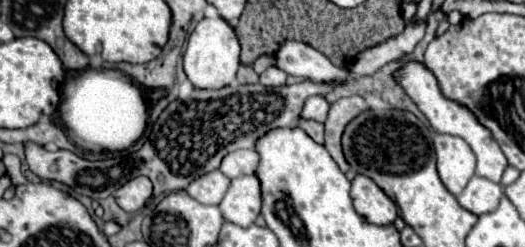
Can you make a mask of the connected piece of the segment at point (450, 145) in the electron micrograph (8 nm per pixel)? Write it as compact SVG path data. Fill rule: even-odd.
M437 134L433 142L439 178L453 196L459 196L475 174L475 154L471 154L467 142L449 134Z

